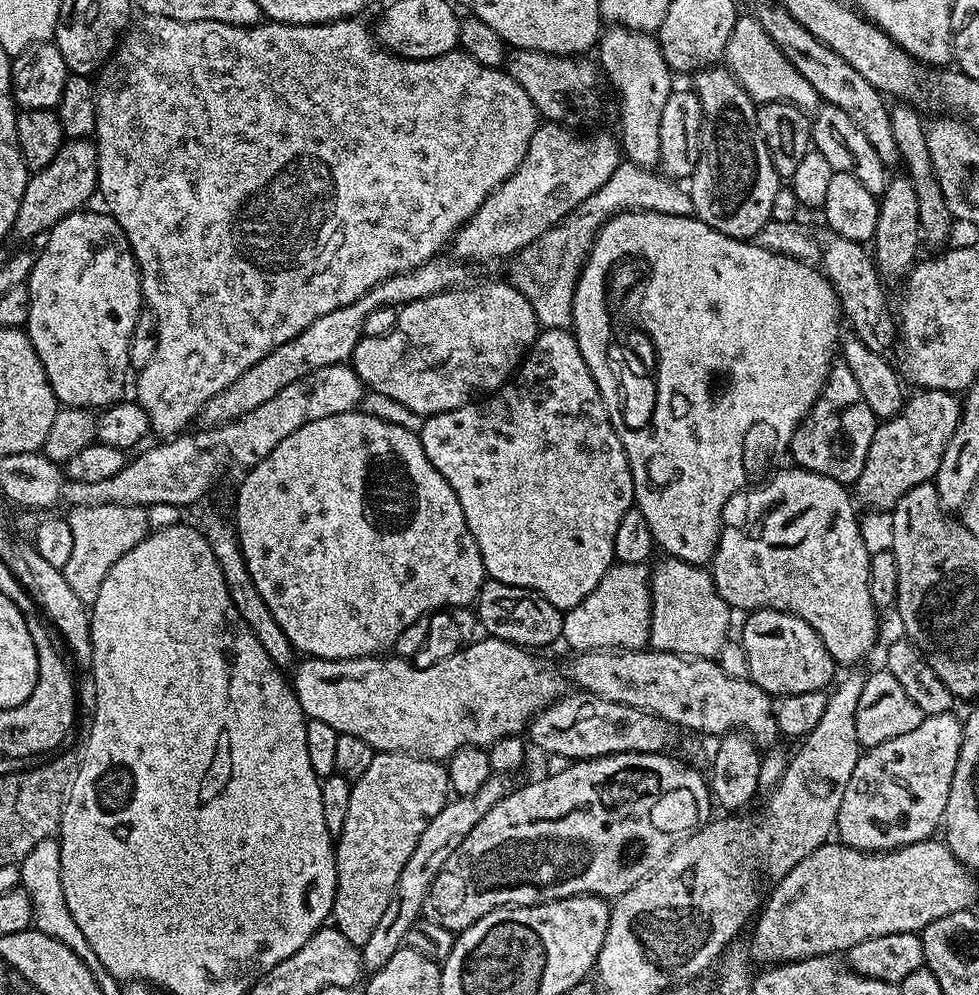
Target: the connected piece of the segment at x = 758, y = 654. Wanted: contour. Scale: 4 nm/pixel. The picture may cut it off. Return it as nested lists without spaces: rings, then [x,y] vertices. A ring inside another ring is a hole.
[[[758,608],[745,616],[748,617],[744,620],[744,629],[738,633],[738,639],[744,645],[746,659],[750,661],[748,679],[763,692],[773,698],[810,694],[823,692],[833,683],[838,665],[826,650],[822,638],[818,638],[805,620],[773,608]]]

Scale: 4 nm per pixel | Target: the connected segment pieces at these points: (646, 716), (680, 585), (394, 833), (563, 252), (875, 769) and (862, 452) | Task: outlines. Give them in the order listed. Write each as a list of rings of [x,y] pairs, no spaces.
[[[576,690],[573,693],[573,696],[561,696],[537,712],[526,729],[527,739],[541,747],[549,757],[565,756],[565,761],[575,762],[613,756],[619,752],[663,753],[667,749],[664,747],[673,732],[667,720],[634,706],[604,700],[587,690]]]
[[[663,558],[650,572],[648,644],[657,652],[714,658],[729,639],[733,609],[720,597],[711,571],[699,564]]]
[[[376,752],[366,774],[354,781],[346,822],[342,826],[342,834],[334,844],[336,897],[331,914],[335,928],[346,934],[352,944],[363,946],[370,934],[374,934],[374,926],[378,926],[382,914],[386,914],[386,906],[390,906],[390,898],[394,898],[398,874],[402,874],[402,866],[406,866],[414,846],[418,846],[422,830],[426,830],[430,818],[434,818],[434,814],[438,814],[438,810],[442,810],[449,799],[447,767],[439,760],[427,760],[405,752]]]
[[[621,159],[620,164],[560,223],[555,224],[546,234],[534,238],[530,246],[517,253],[511,261],[510,282],[528,299],[541,329],[572,327],[572,298],[576,289],[576,277],[584,267],[586,253],[592,241],[600,233],[600,228],[611,220],[617,212],[653,212],[654,214],[674,214],[677,218],[693,215],[692,193],[687,187],[667,178],[658,178],[647,170]]]
[[[947,712],[925,716],[922,726],[910,730],[910,734],[890,738],[890,742],[882,742],[861,754],[858,766],[854,766],[854,774],[850,774],[842,806],[838,806],[835,835],[839,843],[859,852],[892,852],[896,848],[905,848],[914,842],[929,839],[935,833],[932,831],[935,828],[937,831],[944,819],[963,737],[961,717]]]
[[[842,362],[833,363],[819,398],[798,426],[798,430],[794,430],[790,445],[791,463],[814,474],[834,478],[842,485],[855,485],[862,474],[862,466],[866,466],[866,454],[870,450],[877,423],[878,418],[872,413],[870,406],[866,406],[858,390],[858,382],[854,382],[854,374],[850,374],[850,370]]]

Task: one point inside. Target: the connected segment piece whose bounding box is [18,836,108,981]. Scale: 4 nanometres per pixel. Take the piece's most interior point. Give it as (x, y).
(41, 871)

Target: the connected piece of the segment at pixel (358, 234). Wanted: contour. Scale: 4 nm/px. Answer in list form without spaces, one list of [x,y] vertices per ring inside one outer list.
[[[141,15],[140,21],[133,23],[125,31],[121,41],[116,45],[110,57],[103,68],[100,69],[94,80],[96,89],[96,131],[94,133],[94,143],[96,153],[98,154],[98,189],[99,199],[104,199],[103,207],[108,215],[113,216],[118,222],[118,226],[124,231],[124,236],[128,239],[128,245],[132,247],[132,257],[136,260],[136,267],[140,274],[140,295],[143,303],[152,311],[152,316],[156,319],[156,349],[152,352],[152,361],[140,372],[140,377],[136,380],[136,393],[134,399],[136,403],[146,410],[148,422],[153,433],[157,437],[171,438],[177,434],[183,433],[189,427],[188,424],[197,419],[200,411],[230,382],[234,382],[254,362],[266,358],[270,350],[290,342],[310,322],[318,322],[322,314],[330,314],[330,310],[338,310],[342,306],[350,306],[358,298],[362,298],[378,282],[382,282],[387,276],[397,276],[403,272],[412,272],[418,266],[422,266],[427,260],[433,259],[440,247],[447,245],[452,237],[456,235],[464,224],[468,223],[473,214],[486,202],[486,198],[491,192],[495,192],[497,186],[506,182],[514,170],[526,158],[526,150],[530,146],[530,138],[534,138],[534,130],[538,126],[538,113],[522,86],[518,82],[512,84],[514,78],[505,70],[500,68],[491,68],[482,66],[474,58],[470,58],[464,52],[453,50],[435,56],[429,60],[405,60],[402,56],[395,56],[387,48],[381,48],[379,40],[364,24],[359,24],[359,19],[349,18],[346,20],[331,20],[329,24],[283,24],[278,20],[271,22],[261,22],[253,24],[251,28],[242,26],[230,26],[226,22],[174,22],[174,18],[154,18],[153,16]]]

